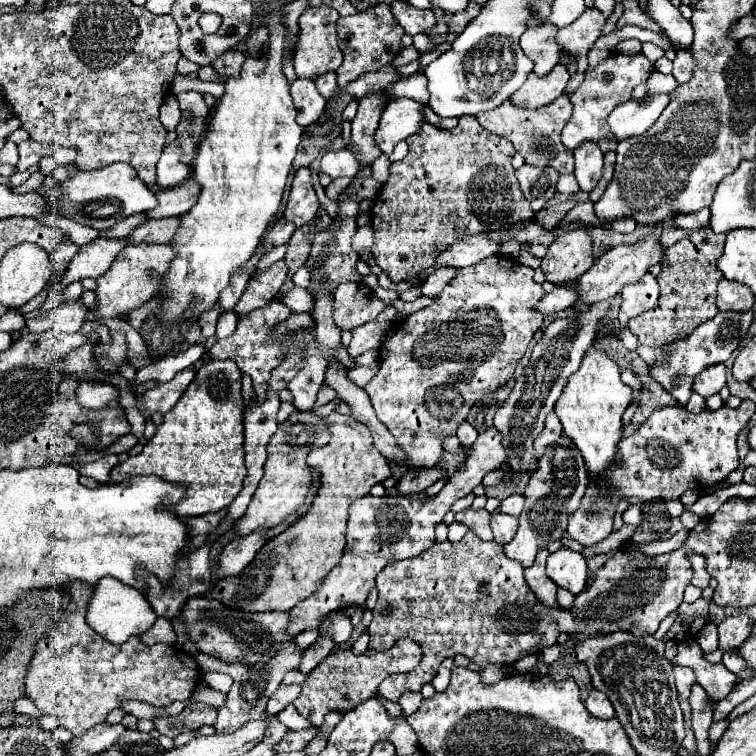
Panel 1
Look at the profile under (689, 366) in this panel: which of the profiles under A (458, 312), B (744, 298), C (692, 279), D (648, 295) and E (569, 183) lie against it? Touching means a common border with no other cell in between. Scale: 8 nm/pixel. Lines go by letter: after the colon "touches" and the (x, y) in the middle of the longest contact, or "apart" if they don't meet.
A: apart
B: touches (735, 310)
C: touches (693, 330)
D: apart
E: apart

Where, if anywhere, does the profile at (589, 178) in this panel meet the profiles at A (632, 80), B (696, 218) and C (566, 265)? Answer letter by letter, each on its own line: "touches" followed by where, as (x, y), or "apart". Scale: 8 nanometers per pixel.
A: touches (585, 141)
B: apart
C: apart

